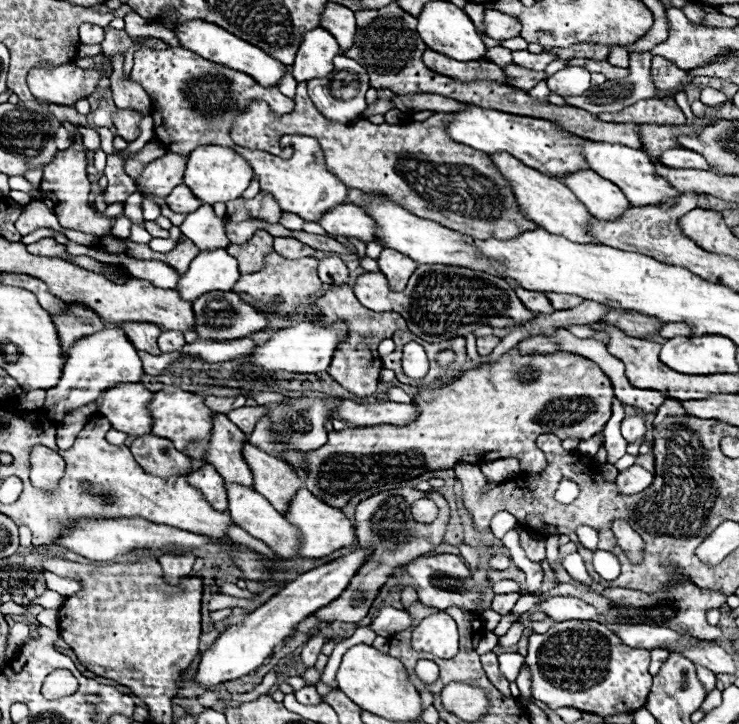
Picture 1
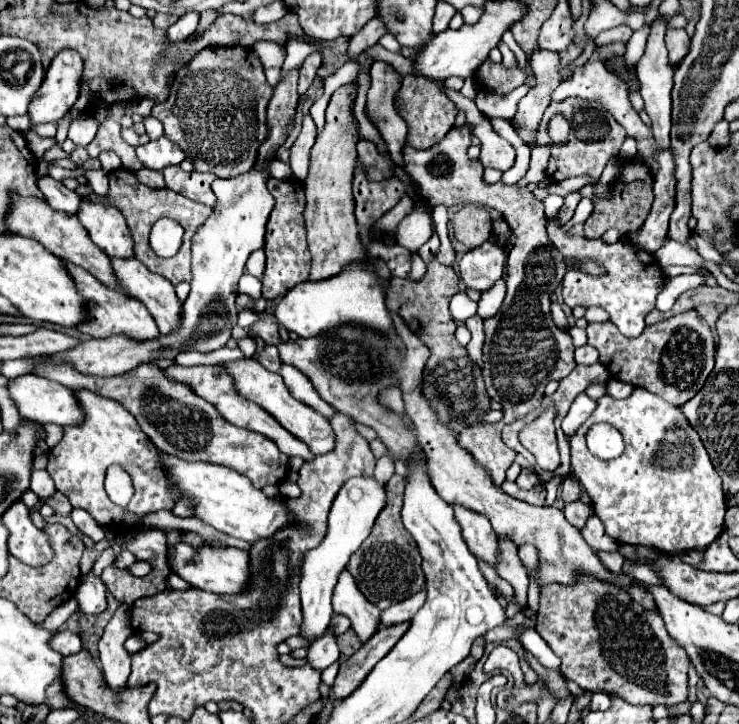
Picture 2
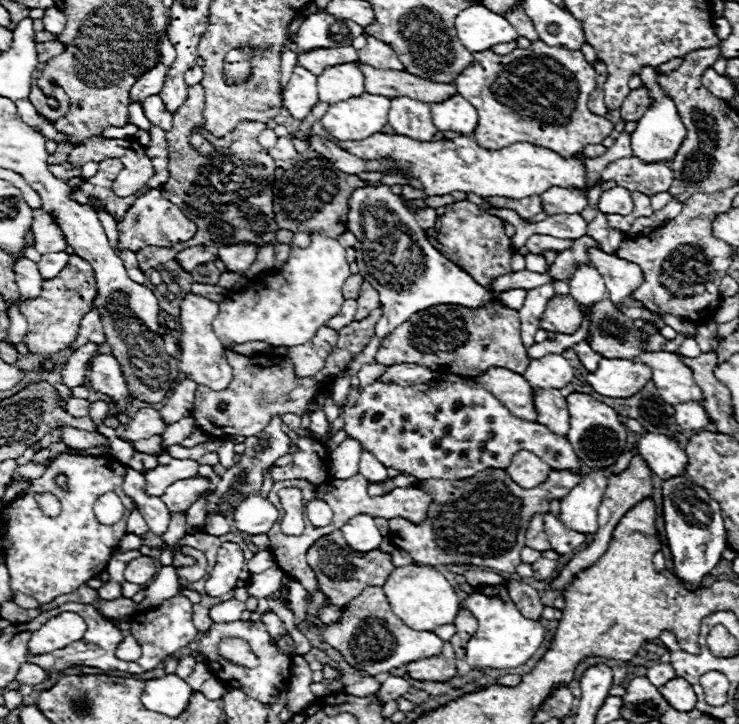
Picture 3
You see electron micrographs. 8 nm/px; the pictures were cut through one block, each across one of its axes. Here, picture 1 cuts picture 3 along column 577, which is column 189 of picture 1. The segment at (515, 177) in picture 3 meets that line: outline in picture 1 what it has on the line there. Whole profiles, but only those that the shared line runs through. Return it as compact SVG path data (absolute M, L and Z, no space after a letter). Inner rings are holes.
M200 146L188 156L188 166L184 172L184 184L204 204L216 204L216 202L228 202L228 200L240 198L242 192L248 188L250 180L252 180L252 168L246 164L244 158L240 158L230 148Z

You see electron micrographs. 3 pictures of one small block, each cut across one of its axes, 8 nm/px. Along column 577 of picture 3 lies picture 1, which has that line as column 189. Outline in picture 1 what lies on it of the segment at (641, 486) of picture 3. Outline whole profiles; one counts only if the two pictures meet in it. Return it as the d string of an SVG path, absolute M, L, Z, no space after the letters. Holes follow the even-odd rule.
M162 554L158 558L162 570L164 570L164 580L168 584L178 584L180 580L184 580L194 566L196 556L194 554L184 554L184 556L174 556L174 554Z

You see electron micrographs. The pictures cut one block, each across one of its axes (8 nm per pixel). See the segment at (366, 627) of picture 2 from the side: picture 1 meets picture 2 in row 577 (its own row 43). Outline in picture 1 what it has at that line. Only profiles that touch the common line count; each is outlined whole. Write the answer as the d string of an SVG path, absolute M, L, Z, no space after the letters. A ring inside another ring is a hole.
M328 2L320 16L320 26L326 28L338 40L342 52L346 52L352 46L354 34L356 34L356 20L352 10L336 2Z

